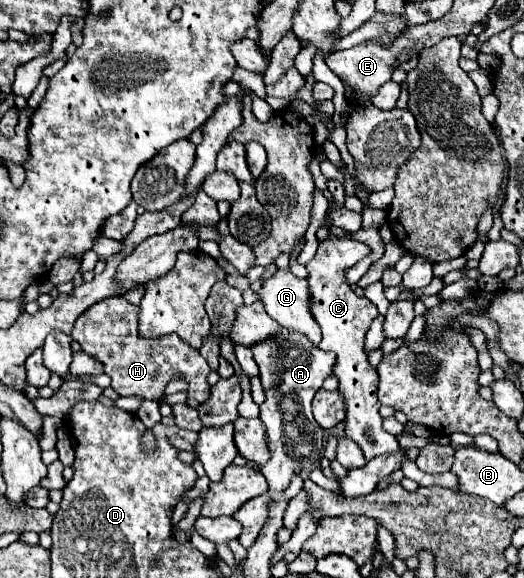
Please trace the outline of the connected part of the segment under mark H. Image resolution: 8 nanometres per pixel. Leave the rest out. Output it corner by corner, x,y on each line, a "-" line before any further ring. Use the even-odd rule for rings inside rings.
121,296
105,298
93,304
81,318
77,318
71,338
77,340
83,352
95,356
103,362
105,374
111,378
111,388
119,396
141,396
147,400
159,400
163,396
165,384
177,374
187,376
189,398
199,404
209,398
211,386
207,384
207,374
211,368
199,350
193,350
187,342
177,338
177,334
163,336
159,340
137,338
137,306
129,304

